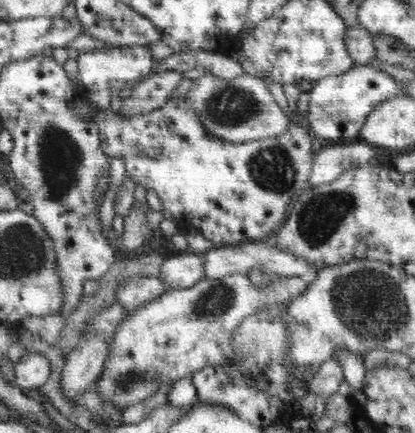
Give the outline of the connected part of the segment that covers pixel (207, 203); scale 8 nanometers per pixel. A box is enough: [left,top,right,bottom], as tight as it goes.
[96,96,319,247]

